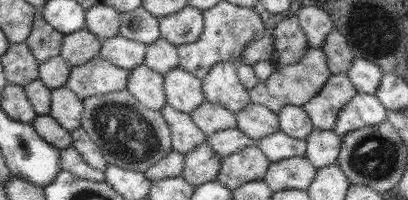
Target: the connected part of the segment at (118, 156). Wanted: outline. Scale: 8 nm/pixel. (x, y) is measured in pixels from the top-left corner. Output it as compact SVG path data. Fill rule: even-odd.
M128 89L100 94L83 99L85 111L83 114L83 127L90 138L103 150L109 165L124 167L126 170L136 170L145 173L159 160L173 151L173 138L171 127L160 110L152 110L141 103Z

